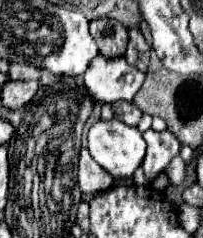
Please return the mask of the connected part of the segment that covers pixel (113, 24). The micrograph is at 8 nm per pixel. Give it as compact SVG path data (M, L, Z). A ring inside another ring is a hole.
M103 17L103 19L93 19L89 29L101 49L101 55L105 55L105 57L125 55L129 37L127 37L127 29L123 23Z

